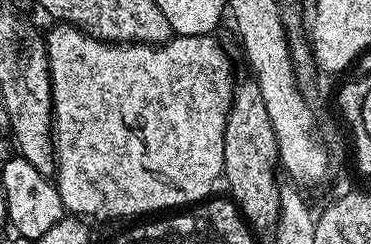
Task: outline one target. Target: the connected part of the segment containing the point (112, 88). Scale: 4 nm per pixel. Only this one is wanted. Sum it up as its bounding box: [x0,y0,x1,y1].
[47,22,235,217]

